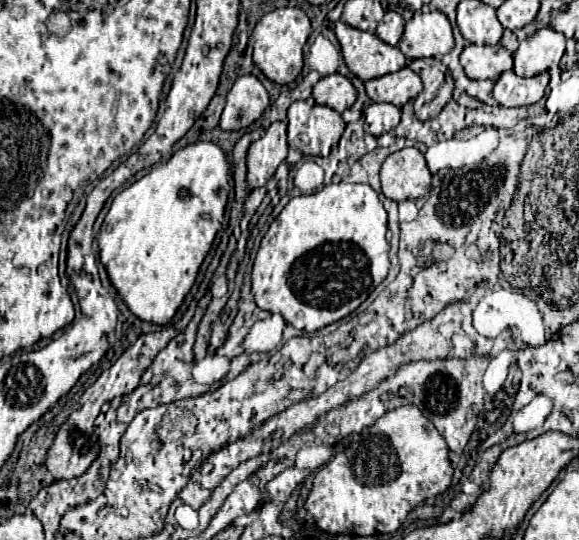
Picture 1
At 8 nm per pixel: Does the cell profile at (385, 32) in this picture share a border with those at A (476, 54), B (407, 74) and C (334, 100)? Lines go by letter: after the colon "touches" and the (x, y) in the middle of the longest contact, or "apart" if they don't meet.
A: apart
B: apart
C: apart

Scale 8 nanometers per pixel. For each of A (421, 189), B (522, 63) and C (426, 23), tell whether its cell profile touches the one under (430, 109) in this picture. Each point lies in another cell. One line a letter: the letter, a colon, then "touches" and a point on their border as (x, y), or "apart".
A: apart
B: apart
C: touches (424, 58)

